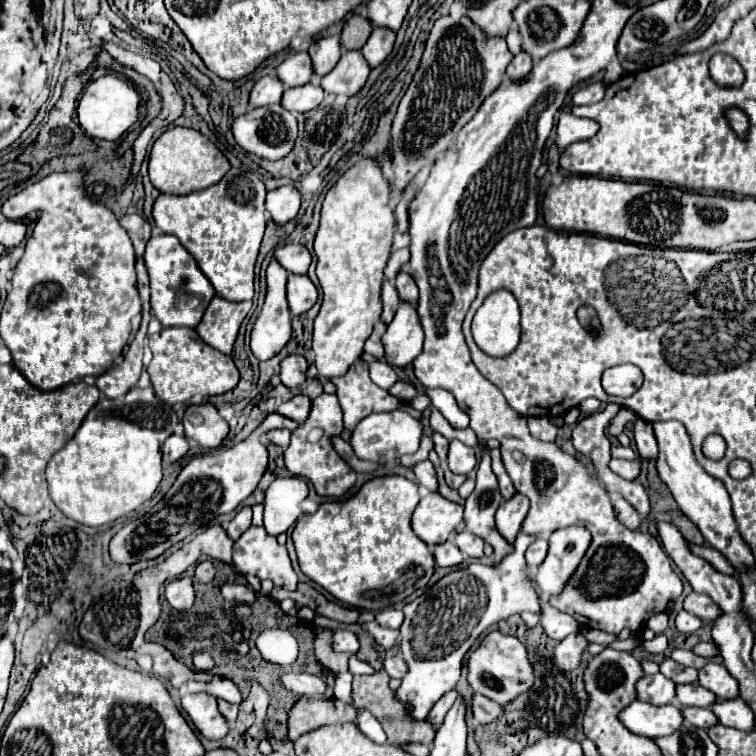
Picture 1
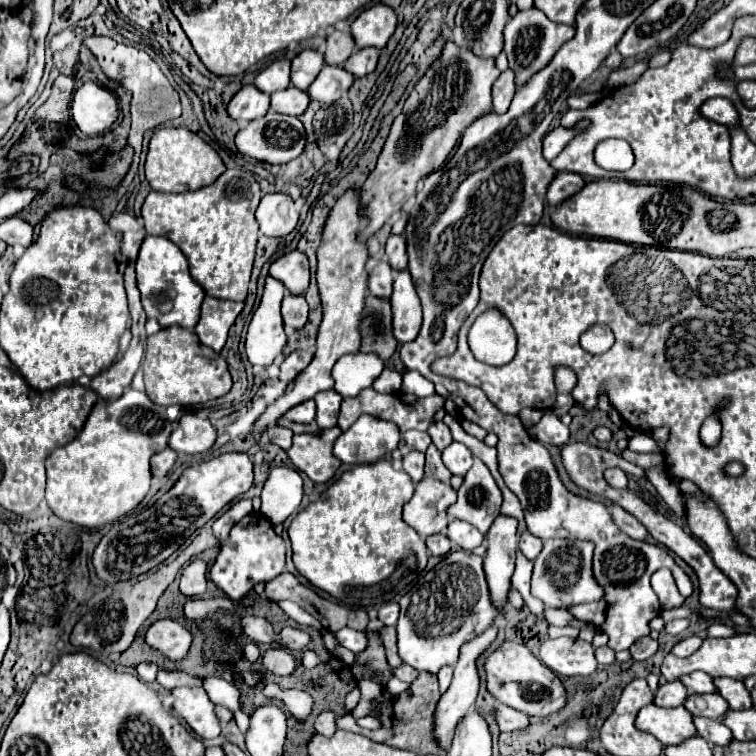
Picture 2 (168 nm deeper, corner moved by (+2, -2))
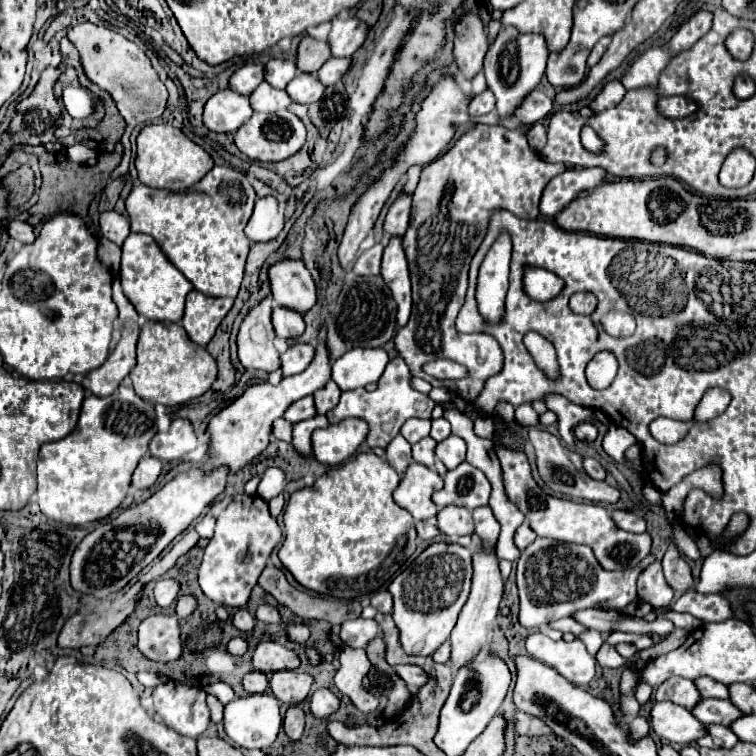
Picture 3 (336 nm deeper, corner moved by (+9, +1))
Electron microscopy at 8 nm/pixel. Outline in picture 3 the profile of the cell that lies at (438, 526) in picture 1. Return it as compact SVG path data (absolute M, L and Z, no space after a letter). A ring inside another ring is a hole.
M410 462L404 478L394 490L394 500L398 506L408 510L414 520L428 520L438 514L436 504L432 502L434 490L442 488L442 478L436 470L426 468L424 464Z

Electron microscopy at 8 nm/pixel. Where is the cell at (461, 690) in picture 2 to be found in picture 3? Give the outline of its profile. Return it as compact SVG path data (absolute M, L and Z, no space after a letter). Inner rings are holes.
M482 544L482 550L478 550L472 558L474 562L474 576L472 576L472 592L468 596L468 602L464 604L464 608L460 610L458 622L452 630L450 642L452 642L452 670L456 672L460 666L468 664L484 646L486 646L486 632L488 632L488 624L496 618L498 614L498 604L502 600L502 590L504 590L504 582L498 570L498 558L494 554L494 550L486 548L486 544Z

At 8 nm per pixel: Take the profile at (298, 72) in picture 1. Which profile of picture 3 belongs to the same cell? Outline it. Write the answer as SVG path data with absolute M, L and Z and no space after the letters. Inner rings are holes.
M246 64L246 66L238 68L230 76L228 86L230 86L230 90L236 90L238 94L250 96L260 82L264 82L264 66L260 66L260 64Z

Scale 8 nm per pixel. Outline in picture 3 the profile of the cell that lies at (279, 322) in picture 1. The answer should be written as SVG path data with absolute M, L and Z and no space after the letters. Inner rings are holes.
M272 296L264 298L248 312L238 332L238 358L244 368L274 372L280 368L280 356L274 348L274 328L270 322Z

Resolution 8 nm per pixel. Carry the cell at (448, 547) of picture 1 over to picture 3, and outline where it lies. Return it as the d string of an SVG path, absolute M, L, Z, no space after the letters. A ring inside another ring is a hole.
M424 520L424 522L416 522L416 530L418 530L418 536L422 540L432 540L434 536L440 534L440 530L436 528L434 520Z

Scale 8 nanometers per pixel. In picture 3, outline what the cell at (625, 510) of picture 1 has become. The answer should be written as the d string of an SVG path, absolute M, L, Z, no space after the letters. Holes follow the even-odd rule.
M614 510L612 512L612 520L616 522L618 528L622 528L626 532L640 534L640 532L646 530L646 520L636 516L636 514L632 514L632 512L626 512L626 510Z

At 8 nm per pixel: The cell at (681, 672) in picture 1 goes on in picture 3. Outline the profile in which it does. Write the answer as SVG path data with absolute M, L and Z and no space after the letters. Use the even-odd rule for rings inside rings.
M698 678L698 680L694 680L694 684L698 686L698 690L704 698L730 698L728 686L724 686L722 682L716 682L712 678Z

